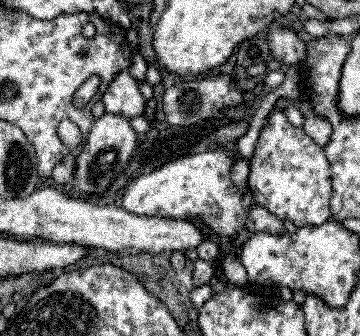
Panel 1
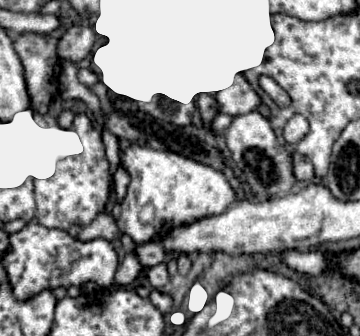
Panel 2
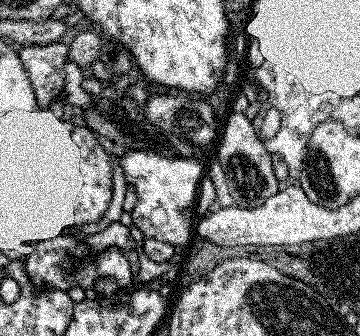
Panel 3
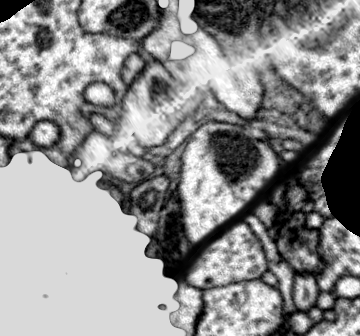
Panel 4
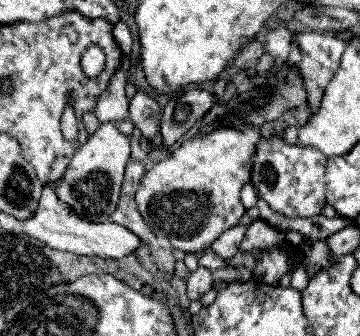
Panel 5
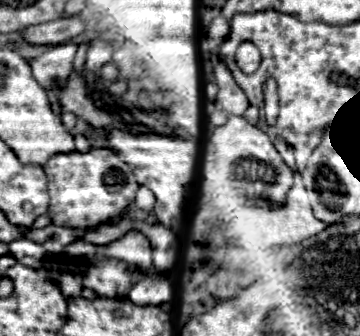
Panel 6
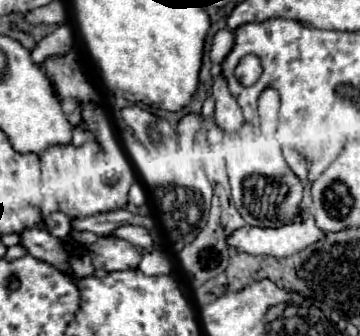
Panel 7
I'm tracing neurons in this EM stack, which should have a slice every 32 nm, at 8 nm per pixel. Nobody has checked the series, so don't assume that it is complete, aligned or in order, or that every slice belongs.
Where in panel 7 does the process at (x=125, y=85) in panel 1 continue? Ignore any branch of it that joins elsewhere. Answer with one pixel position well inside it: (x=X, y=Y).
(x=228, y=114)

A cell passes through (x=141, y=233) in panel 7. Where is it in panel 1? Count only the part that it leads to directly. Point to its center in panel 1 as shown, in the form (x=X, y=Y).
(x=259, y=220)

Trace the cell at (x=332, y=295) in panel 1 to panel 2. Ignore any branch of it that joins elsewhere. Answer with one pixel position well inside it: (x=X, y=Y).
(x=39, y=259)

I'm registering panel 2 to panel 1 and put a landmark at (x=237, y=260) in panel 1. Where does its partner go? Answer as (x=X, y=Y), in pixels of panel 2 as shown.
(x=123, y=264)

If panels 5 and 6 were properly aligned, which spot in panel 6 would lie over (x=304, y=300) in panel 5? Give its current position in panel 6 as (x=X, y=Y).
(x=65, y=308)

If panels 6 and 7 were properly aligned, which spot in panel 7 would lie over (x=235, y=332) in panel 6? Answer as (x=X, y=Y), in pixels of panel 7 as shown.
(x=240, y=322)

